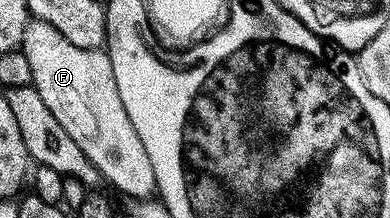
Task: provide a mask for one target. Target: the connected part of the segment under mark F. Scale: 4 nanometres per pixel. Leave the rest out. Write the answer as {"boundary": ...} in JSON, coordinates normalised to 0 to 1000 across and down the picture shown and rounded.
{"boundary":[[[72,87],[69,133],[59,147],[54,234],[74,275],[82,321],[79,385],[115,450],[115,486],[136,505],[136,541],[167,578],[177,633],[218,688],[218,725],[249,761],[256,812],[274,826],[305,881],[333,908],[387,908],[400,894],[392,743],[382,743],[382,706],[372,706],[372,670],[362,670],[362,633],[351,633],[351,596],[341,596],[341,560],[331,560],[331,523],[321,523],[321,486],[310,468],[310,431],[300,431],[300,358],[290,358],[290,284],[279,284],[272,234],[251,220],[210,220],[187,211],[177,174],[113,92]]]}

